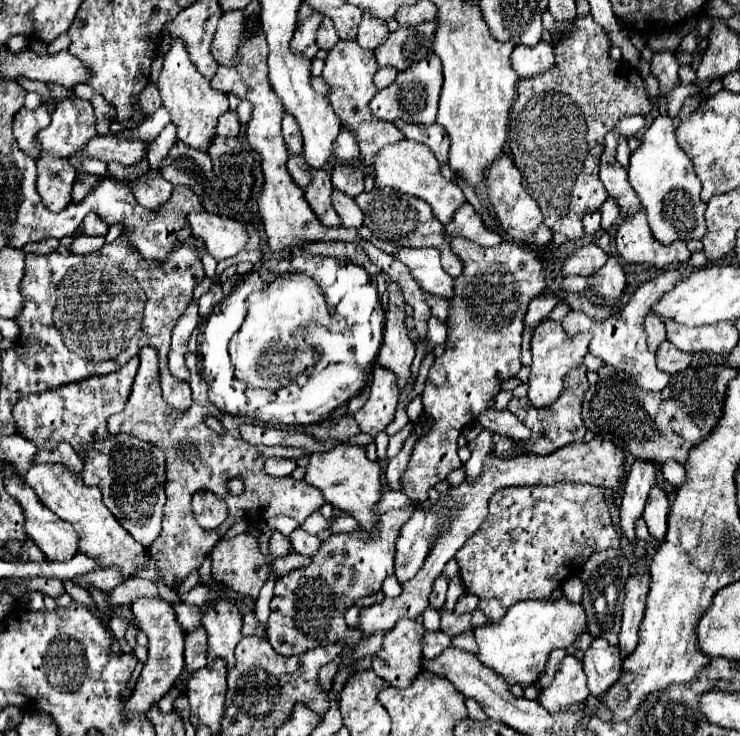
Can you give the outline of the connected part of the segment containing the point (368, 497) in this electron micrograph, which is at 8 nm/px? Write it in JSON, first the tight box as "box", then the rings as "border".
{"box":[305,443,381,531],"border":[[[339,443],[331,451],[313,453],[309,457],[305,481],[319,487],[325,501],[329,501],[333,507],[339,507],[353,515],[359,521],[361,529],[371,531],[377,525],[379,517],[371,511],[371,507],[381,499],[381,467],[377,461],[367,459],[365,447]]]}

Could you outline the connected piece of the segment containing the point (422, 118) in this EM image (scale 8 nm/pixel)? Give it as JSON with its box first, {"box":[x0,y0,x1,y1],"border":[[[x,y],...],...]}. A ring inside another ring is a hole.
{"box":[369,53,443,125],"border":[[[435,53],[427,55],[425,59],[413,63],[409,69],[399,71],[397,79],[377,91],[377,95],[371,99],[369,107],[373,111],[373,117],[381,121],[395,121],[401,119],[405,123],[421,123],[421,125],[431,125],[435,123],[437,115],[437,103],[439,103],[439,91],[443,85],[443,73],[441,73],[441,63]]]}

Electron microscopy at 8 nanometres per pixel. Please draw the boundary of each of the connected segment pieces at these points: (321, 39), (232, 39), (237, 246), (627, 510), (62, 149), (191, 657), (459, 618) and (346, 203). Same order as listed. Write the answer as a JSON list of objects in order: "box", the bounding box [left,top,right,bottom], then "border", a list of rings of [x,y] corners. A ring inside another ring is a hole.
[{"box":[317,15,337,49],"border":[[[325,15],[323,21],[321,21],[321,27],[319,27],[319,33],[317,33],[317,45],[319,49],[331,49],[335,43],[337,43],[337,29],[333,25],[333,21]]]},{"box":[211,9,245,65],"border":[[[239,9],[225,11],[223,17],[219,19],[215,39],[211,45],[211,53],[219,65],[233,65],[237,63],[235,49],[239,45],[241,29],[245,25],[245,15]]]},{"box":[189,211,251,261],"border":[[[207,211],[191,213],[189,227],[193,237],[201,239],[207,253],[211,253],[217,261],[237,255],[251,241],[249,227],[245,223],[235,219],[221,219]]]},{"box":[621,461,657,539],"border":[[[635,461],[631,473],[625,479],[623,501],[621,501],[621,529],[627,539],[635,539],[635,521],[643,515],[643,507],[649,495],[649,489],[655,485],[657,465],[647,465],[645,461]]]},{"box":[37,99,97,157],"border":[[[59,99],[51,115],[49,127],[37,133],[37,145],[47,155],[69,157],[73,149],[81,149],[89,137],[97,135],[97,117],[89,101]]]},{"box":[185,629,207,671],"border":[[[197,629],[197,633],[185,635],[185,667],[187,671],[197,671],[207,665],[207,633]]]},{"box":[441,613,471,635],"border":[[[441,613],[441,631],[449,635],[461,635],[465,631],[471,631],[471,613],[465,615],[451,615],[451,613]]]},{"box":[331,191,363,229],"border":[[[333,191],[331,197],[333,197],[333,207],[345,227],[357,227],[357,229],[363,227],[363,213],[359,205],[355,203],[355,199],[347,197],[345,193],[337,193],[337,191]]]}]

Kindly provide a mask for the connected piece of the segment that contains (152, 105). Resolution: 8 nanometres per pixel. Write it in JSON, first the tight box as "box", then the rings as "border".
{"box":[139,81,161,115],"border":[[[151,81],[151,83],[141,91],[141,95],[139,95],[139,103],[141,103],[145,115],[151,115],[151,113],[155,113],[155,111],[161,107],[161,95],[159,95],[159,87],[157,87],[157,83]]]}

